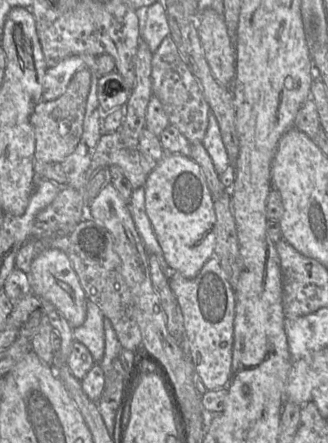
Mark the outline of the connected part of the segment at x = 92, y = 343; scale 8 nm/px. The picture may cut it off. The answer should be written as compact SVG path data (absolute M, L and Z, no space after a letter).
M87 301L84 323L73 328L74 340L82 343L89 350L95 363L99 363L104 354L104 319L105 317L99 307Z

